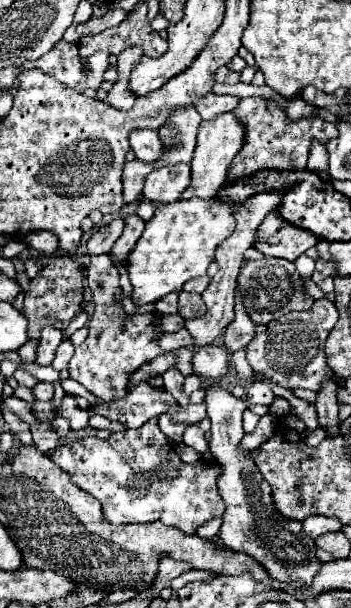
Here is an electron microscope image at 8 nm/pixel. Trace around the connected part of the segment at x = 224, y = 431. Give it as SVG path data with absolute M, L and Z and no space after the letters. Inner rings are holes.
M207 384L203 402L207 406L207 416L211 420L213 434L209 440L209 448L217 464L221 466L221 476L217 482L219 494L225 502L223 526L219 530L221 542L229 550L239 550L255 558L277 582L311 584L313 576L319 572L319 566L323 564L315 556L315 542L301 534L299 522L287 520L275 510L271 500L271 486L261 478L253 460L247 456L249 452L237 452L237 444L245 434L241 428L243 412L247 410L245 402L241 398L235 398L221 384Z

